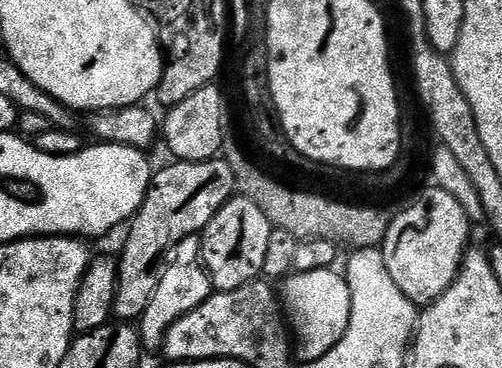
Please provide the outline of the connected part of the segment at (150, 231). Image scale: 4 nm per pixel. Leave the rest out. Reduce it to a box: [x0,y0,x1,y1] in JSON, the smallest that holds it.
[112,158,236,322]

